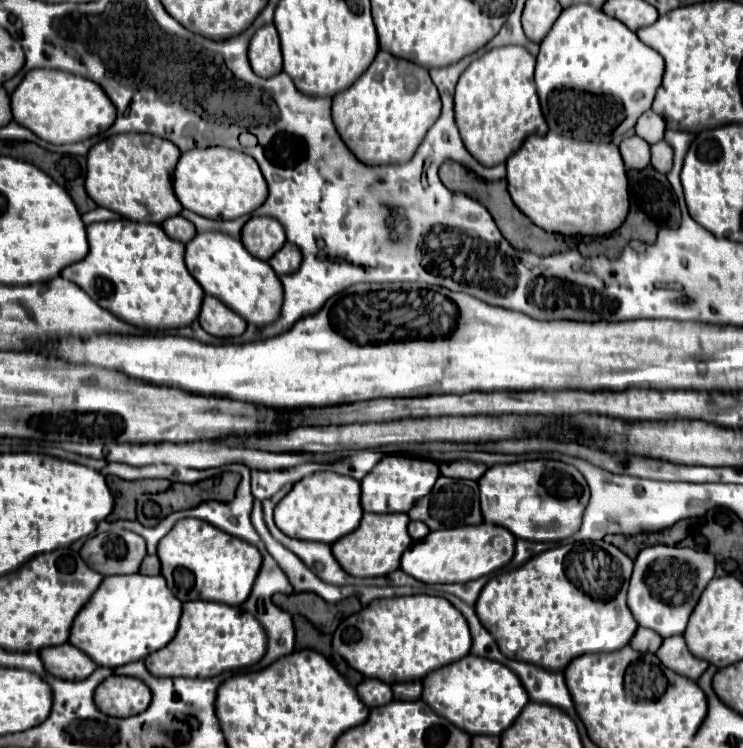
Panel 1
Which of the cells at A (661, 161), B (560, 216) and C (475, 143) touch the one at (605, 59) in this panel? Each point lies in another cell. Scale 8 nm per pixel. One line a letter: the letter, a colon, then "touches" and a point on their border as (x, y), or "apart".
A: apart
B: touches (582, 139)
C: touches (542, 113)

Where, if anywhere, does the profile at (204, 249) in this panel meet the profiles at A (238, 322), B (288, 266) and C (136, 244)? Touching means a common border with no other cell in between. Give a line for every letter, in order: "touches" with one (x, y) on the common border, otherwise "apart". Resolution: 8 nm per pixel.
A: touches (228, 307)
B: touches (272, 268)
C: touches (190, 273)

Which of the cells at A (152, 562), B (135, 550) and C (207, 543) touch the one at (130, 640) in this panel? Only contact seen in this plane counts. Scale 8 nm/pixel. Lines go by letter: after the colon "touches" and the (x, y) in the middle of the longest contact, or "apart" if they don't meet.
A: touches (149, 574)
B: touches (121, 574)
C: touches (170, 589)

